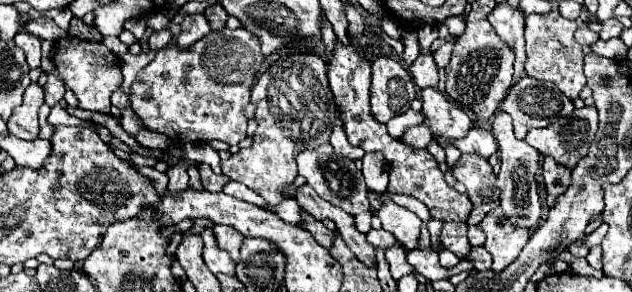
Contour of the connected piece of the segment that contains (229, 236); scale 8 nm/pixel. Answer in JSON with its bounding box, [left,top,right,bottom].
[213,224,245,262]

